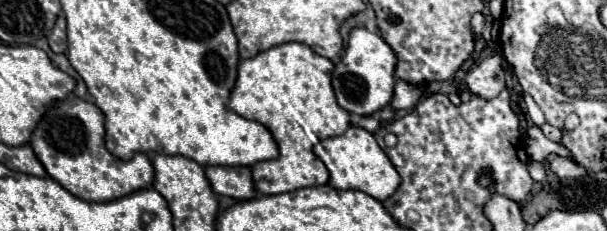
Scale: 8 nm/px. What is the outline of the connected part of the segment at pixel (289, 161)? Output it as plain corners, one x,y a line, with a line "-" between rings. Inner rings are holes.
283,43
239,63
229,109
267,125
279,145
277,159
251,167
259,195
279,195
329,181
329,171
313,153
313,145
321,139
343,135
349,127
349,113
335,99
331,73
333,63
305,43

